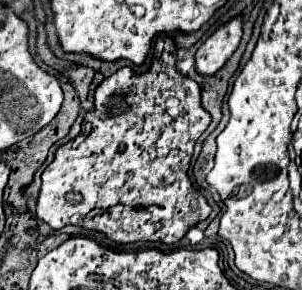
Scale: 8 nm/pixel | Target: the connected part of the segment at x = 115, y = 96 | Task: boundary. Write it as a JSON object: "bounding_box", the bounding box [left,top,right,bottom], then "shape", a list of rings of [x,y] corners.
{"bounding_box":[37,37,211,243],"shape":[[[173,37],[165,39],[165,47],[159,59],[151,63],[145,73],[133,73],[131,67],[121,67],[115,75],[105,78],[95,91],[95,109],[85,113],[83,131],[73,141],[59,145],[55,159],[41,175],[41,191],[37,197],[37,217],[51,229],[65,225],[85,225],[93,211],[107,211],[113,205],[169,207],[169,225],[145,225],[151,241],[177,243],[191,227],[211,215],[211,207],[203,193],[193,187],[189,179],[189,163],[195,141],[203,135],[211,123],[211,115],[201,107],[201,87],[181,75],[175,67],[177,45]]]}

